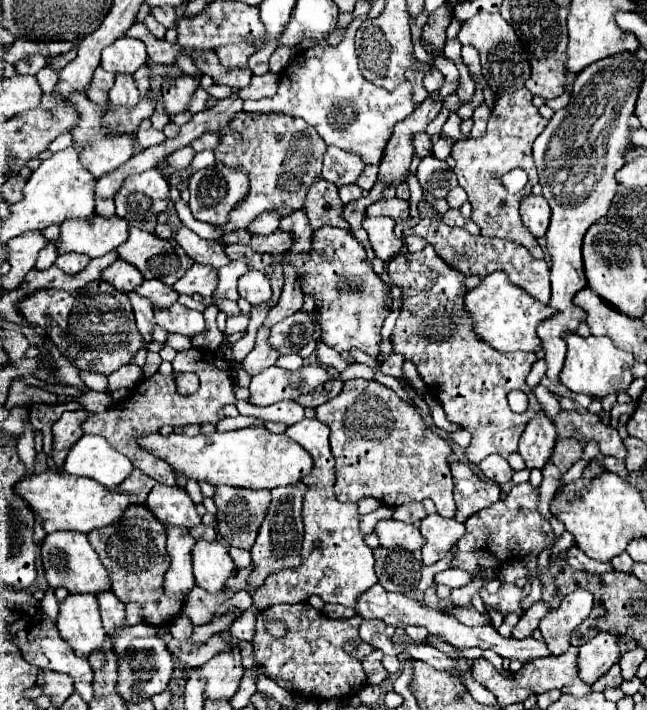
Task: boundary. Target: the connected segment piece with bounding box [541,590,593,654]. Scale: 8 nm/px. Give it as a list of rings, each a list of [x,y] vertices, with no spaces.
[[[585,590],[569,593],[555,612],[549,612],[541,620],[541,634],[551,650],[551,654],[563,654],[569,644],[569,632],[589,616],[593,598]]]

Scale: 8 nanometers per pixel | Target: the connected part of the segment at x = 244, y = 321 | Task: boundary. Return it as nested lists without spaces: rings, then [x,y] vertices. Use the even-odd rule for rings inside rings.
[[[239,314],[239,316],[229,316],[229,318],[227,318],[225,336],[237,334],[237,332],[245,332],[245,330],[247,330],[247,324],[249,324],[249,316],[245,316],[245,314]]]

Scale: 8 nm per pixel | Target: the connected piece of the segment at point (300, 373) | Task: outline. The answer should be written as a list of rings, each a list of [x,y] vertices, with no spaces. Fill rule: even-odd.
[[[277,366],[259,372],[249,386],[249,404],[271,406],[279,400],[295,400],[329,380],[329,372],[321,366],[303,366],[301,370],[283,370]]]

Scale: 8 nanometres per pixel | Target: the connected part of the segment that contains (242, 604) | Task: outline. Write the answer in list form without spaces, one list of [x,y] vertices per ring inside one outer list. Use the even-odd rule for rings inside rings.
[[[245,591],[238,592],[231,599],[229,599],[224,604],[220,605],[217,609],[215,616],[220,616],[221,614],[227,612],[231,607],[237,607],[241,610],[249,608],[253,604],[252,596]]]

